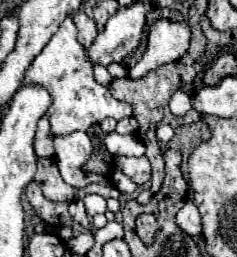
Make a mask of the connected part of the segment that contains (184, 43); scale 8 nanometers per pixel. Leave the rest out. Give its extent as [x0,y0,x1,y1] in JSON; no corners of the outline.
[128,19,190,79]

